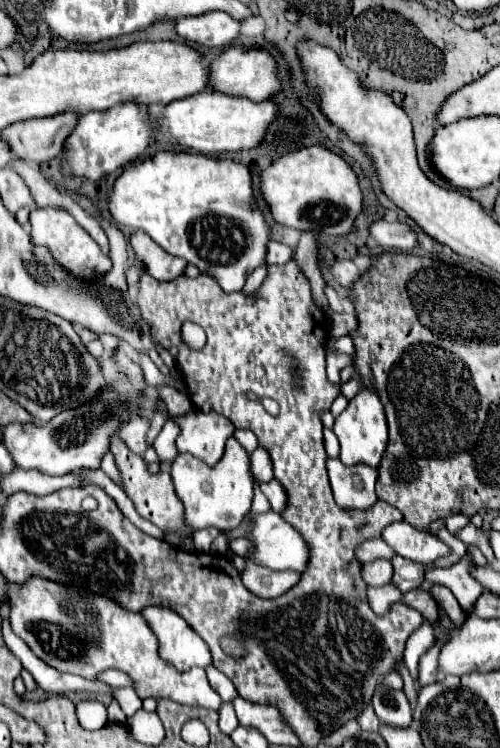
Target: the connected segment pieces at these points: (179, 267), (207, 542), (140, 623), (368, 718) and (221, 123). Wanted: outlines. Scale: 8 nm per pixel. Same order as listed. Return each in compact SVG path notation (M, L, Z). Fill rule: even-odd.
M143 230L133 232L131 246L133 246L137 258L143 262L145 270L157 280L163 280L163 282L173 280L173 278L181 276L187 268L187 262L183 258L173 258L171 254L165 254L165 250L161 250L161 246L157 246L157 242L153 242L149 236L145 236Z
M217 528L197 530L197 532L195 532L195 536L193 536L197 550L201 550L201 552L209 552L209 546L211 546L211 542L213 542L213 540L215 540L219 534L221 534L221 532L219 532Z
M41 578L27 580L25 584L13 584L9 600L11 600L9 618L11 618L13 632L21 640L25 640L27 646L31 650L35 650L35 654L45 664L49 664L61 672L79 674L79 676L89 678L89 680L95 680L101 672L105 672L113 666L119 666L119 670L131 674L131 678L137 682L137 692L141 698L157 698L157 700L169 698L169 700L175 700L179 704L187 704L187 706L201 706L201 708L219 710L221 696L209 686L205 670L193 668L189 672L177 672L173 666L165 664L157 656L157 638L149 630L149 626L145 624L145 618L141 614L129 612L129 610L121 608L119 604L115 604L113 600L97 596L97 594L89 594L87 590L61 586L57 582L49 582L49 580L41 580ZM79 602L87 602L87 606L77 608Z
M367 706L361 714L359 714L359 724L363 730L379 730L379 718L375 716L375 710L371 706Z
M205 90L167 106L149 104L149 112L155 118L157 142L179 142L185 148L203 154L221 154L251 150L265 142L269 126L277 120L281 112L273 100L249 102L249 98L233 98L227 94L217 94L217 90Z

